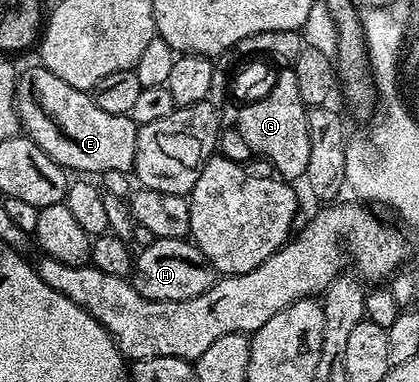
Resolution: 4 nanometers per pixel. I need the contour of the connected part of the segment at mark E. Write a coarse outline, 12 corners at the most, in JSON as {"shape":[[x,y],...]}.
{"shape":[[39,63],[26,136],[66,171],[131,174],[138,128]]}

